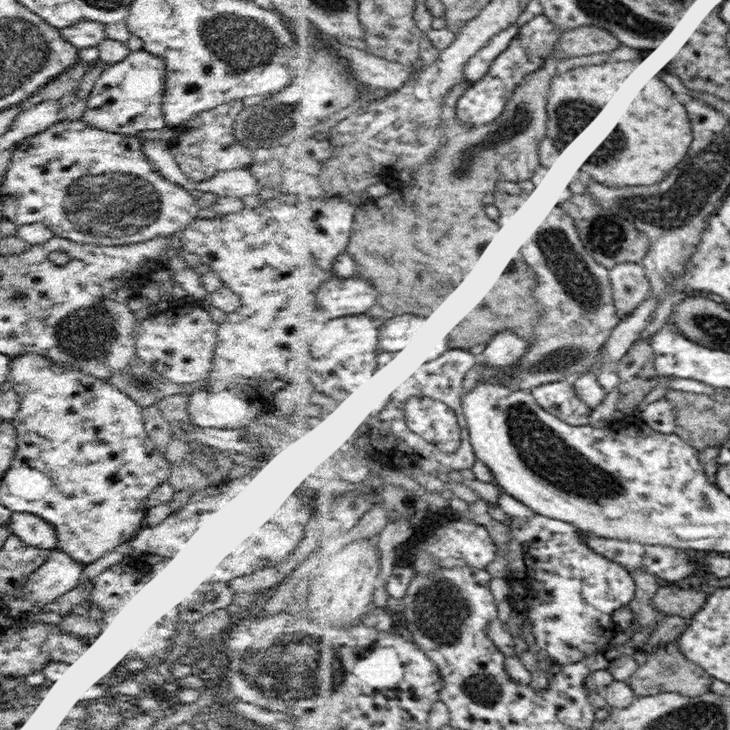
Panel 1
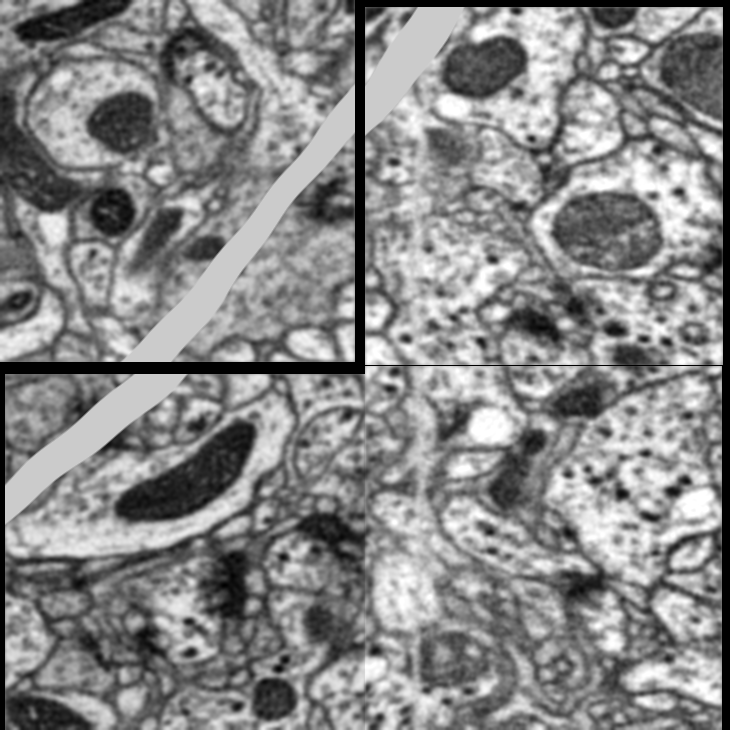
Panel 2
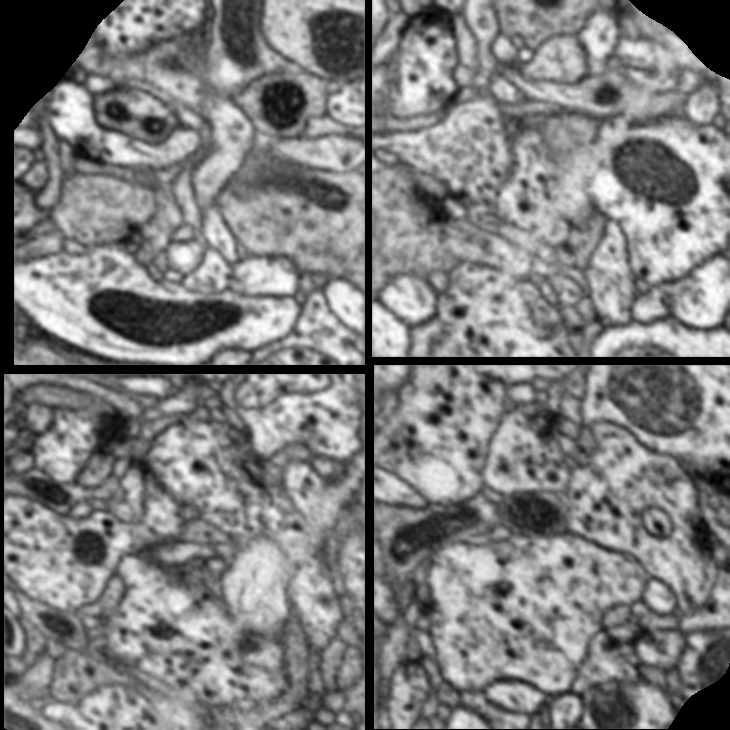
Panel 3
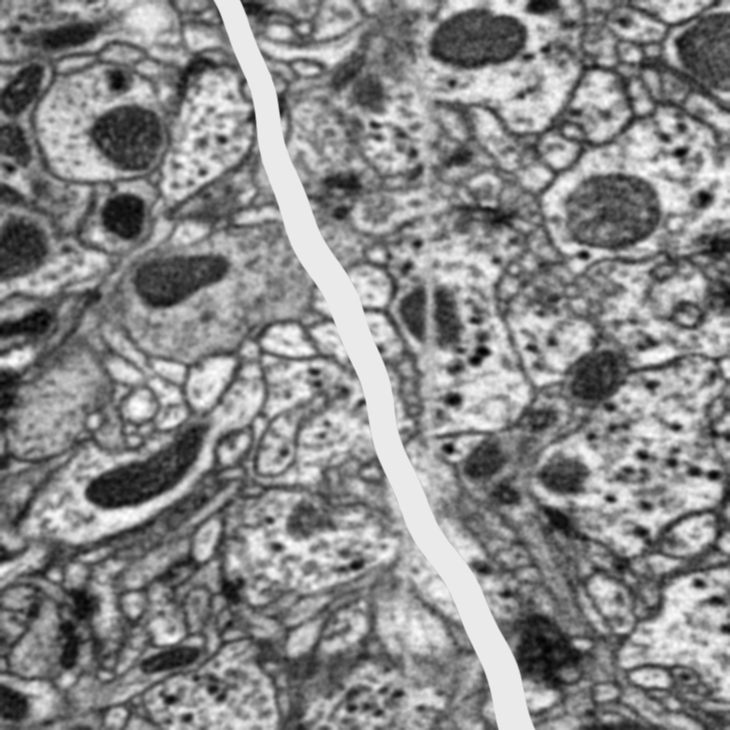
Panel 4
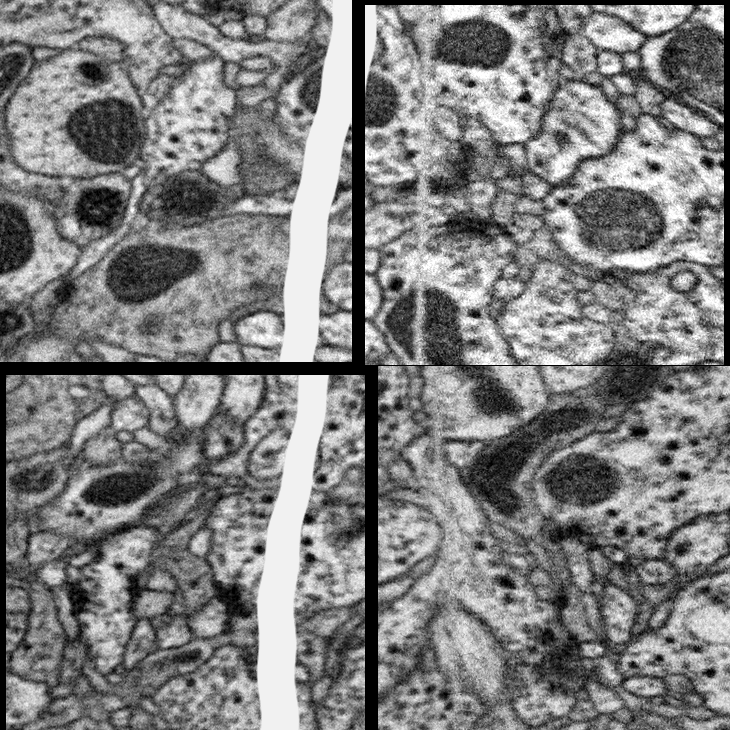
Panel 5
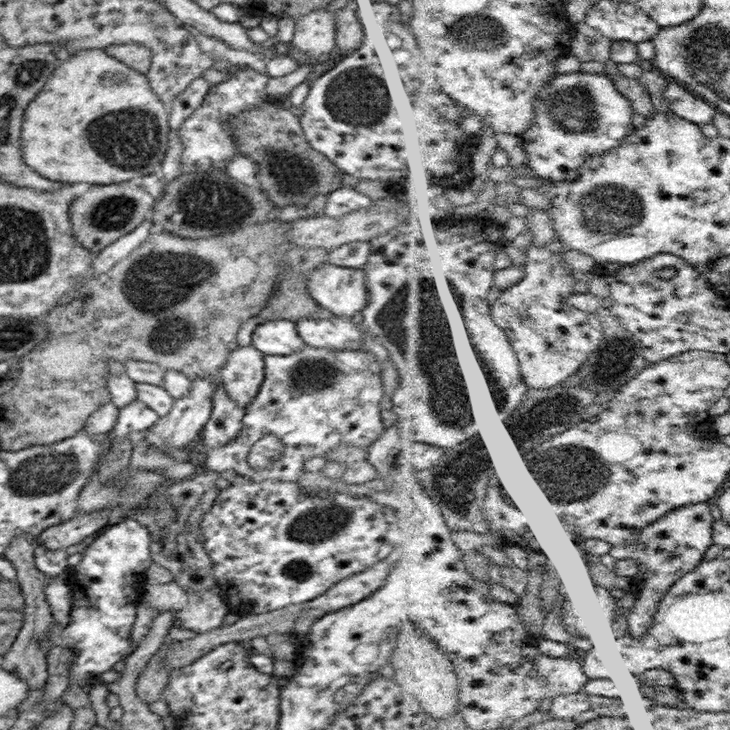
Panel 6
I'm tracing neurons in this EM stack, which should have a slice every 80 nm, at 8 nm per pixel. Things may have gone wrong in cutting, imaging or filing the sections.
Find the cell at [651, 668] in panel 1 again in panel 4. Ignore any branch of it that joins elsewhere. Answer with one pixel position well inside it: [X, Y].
[39, 654]

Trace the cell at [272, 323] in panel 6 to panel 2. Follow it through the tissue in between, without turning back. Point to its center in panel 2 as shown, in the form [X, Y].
[314, 344]

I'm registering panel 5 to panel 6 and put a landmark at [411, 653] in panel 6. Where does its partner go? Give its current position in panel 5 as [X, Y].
[460, 650]

